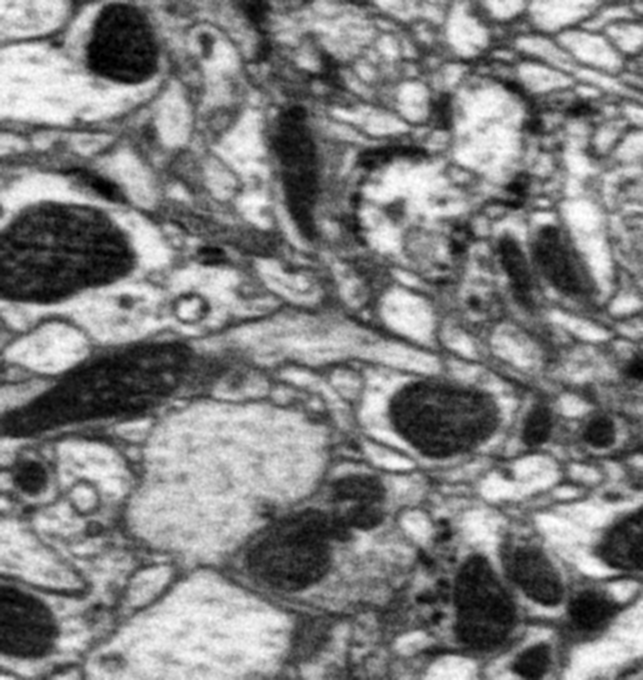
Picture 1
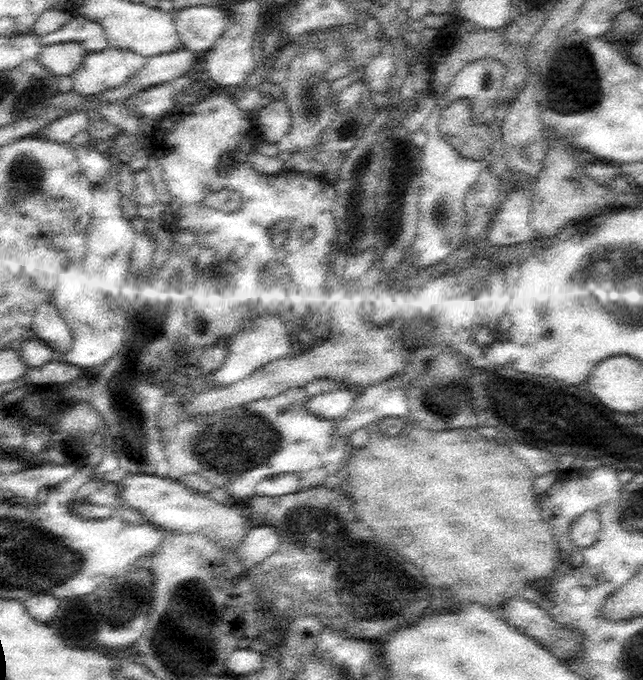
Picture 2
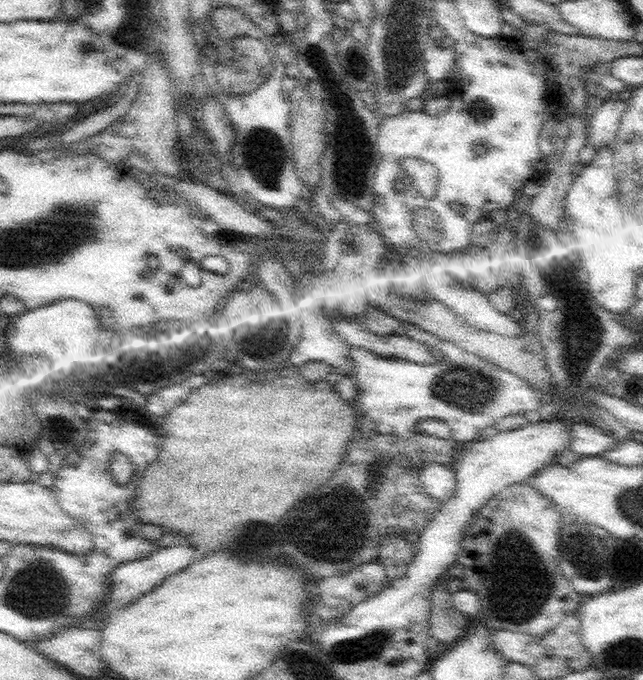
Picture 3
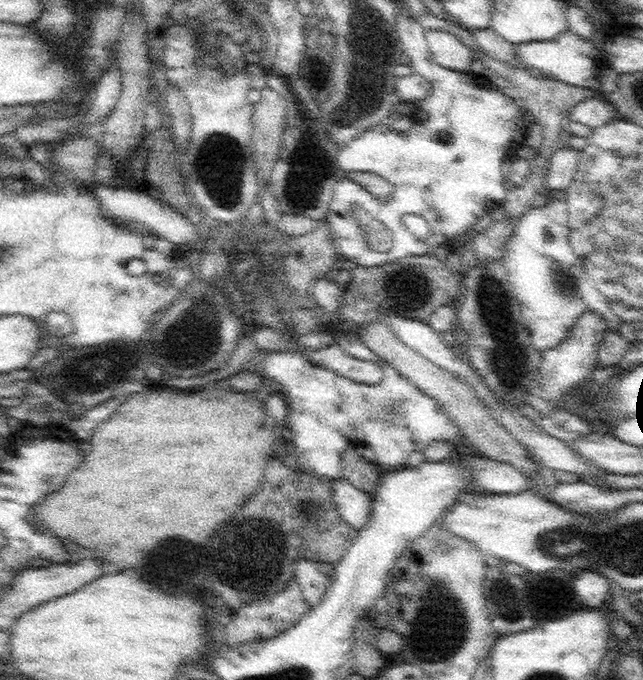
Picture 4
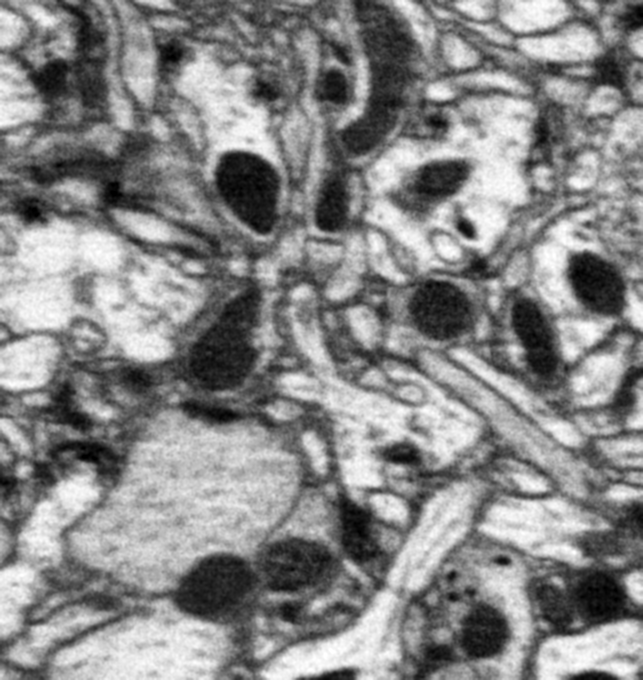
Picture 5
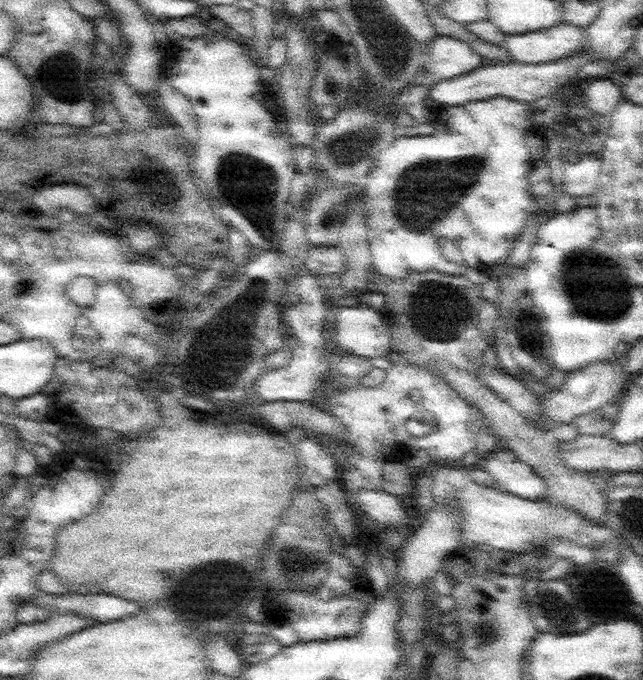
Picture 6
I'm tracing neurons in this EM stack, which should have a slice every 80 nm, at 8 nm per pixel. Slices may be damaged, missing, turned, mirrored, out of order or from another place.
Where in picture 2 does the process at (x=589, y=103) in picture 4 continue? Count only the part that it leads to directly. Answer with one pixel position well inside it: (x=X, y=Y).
(x=62, y=130)

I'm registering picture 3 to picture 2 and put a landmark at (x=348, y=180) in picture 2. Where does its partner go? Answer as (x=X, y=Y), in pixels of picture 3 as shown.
(x=359, y=124)

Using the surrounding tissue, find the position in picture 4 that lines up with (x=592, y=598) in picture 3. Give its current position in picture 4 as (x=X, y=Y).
(x=509, y=636)

